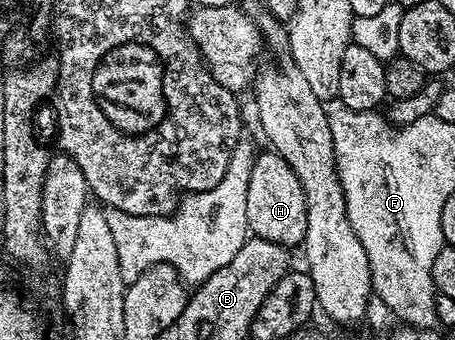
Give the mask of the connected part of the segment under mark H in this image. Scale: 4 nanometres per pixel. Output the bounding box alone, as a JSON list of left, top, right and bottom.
[247,150,307,250]

